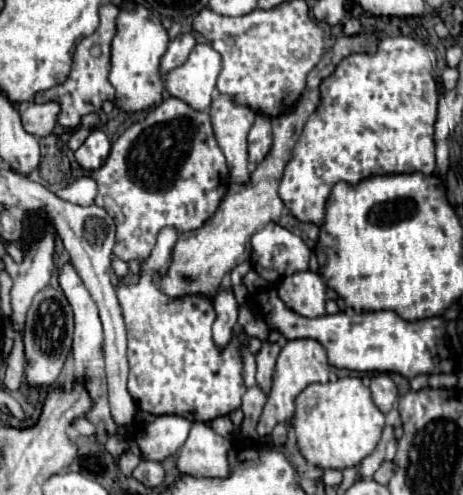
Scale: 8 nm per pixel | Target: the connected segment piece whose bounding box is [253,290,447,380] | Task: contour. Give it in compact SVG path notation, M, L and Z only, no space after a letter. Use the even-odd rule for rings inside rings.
M265 290L267 294L253 296L263 312L269 328L277 328L287 340L313 338L323 344L329 356L329 364L335 368L349 368L355 372L395 372L405 378L415 378L419 374L439 374L441 358L437 354L437 344L447 334L447 322L441 316L433 316L419 322L407 322L395 312L363 312L349 316L337 312L333 316L325 314L319 318L303 318L291 312L277 296L277 290Z

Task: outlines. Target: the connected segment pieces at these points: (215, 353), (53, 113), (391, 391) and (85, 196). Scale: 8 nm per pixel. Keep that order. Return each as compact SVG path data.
M143 266L143 272L135 284L119 281L115 290L119 304L123 308L123 318L127 326L127 360L129 360L129 384L127 390L135 398L137 406L145 414L163 416L177 414L191 422L209 422L219 416L227 416L241 406L241 396L245 394L243 384L243 358L241 358L241 330L233 332L231 342L225 348L219 348L211 336L211 324L215 320L213 304L203 294L186 295L172 299L159 290L158 280L153 282L153 272L149 266Z
M45 102L45 104L29 104L29 108L21 114L23 128L33 136L47 136L53 132L57 118L59 118L61 106L57 102Z
M377 374L371 378L371 396L375 406L383 414L387 414L393 408L393 404L397 402L397 386L389 378L389 374Z
M83 176L83 178L75 180L73 184L69 184L67 188L57 190L57 196L59 198L69 200L69 202L75 202L75 204L81 204L81 206L93 204L95 194L97 194L97 184L89 176Z

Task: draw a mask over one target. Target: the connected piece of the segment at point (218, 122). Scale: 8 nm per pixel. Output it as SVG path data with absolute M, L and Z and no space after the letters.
M219 94L213 98L211 104L211 122L215 130L217 144L221 146L229 172L231 182L247 182L247 132L255 122L255 112L243 104L235 104L229 94Z

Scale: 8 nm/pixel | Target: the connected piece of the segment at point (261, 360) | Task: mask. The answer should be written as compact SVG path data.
M265 340L261 350L255 354L257 358L257 384L269 392L271 388L271 378L273 378L273 368L275 368L275 360L277 360L277 354L279 354L281 346L277 342L269 342Z

